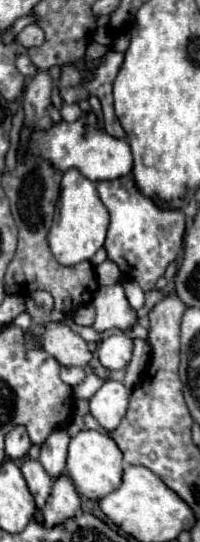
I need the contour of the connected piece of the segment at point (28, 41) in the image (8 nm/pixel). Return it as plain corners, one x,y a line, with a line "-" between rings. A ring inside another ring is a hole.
32,23
32,25
28,25
28,27
24,27
24,29
20,31
20,35
16,37
16,41
18,41
20,45
24,45
24,47
42,45
42,43
44,43
44,31
42,31
40,25

